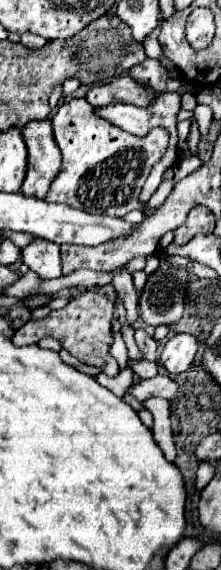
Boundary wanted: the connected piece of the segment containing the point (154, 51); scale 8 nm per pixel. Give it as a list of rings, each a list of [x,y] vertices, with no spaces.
[[[158,29],[150,35],[150,39],[146,39],[146,55],[148,57],[154,57],[154,59],[160,59],[162,57],[162,47],[158,43]]]

